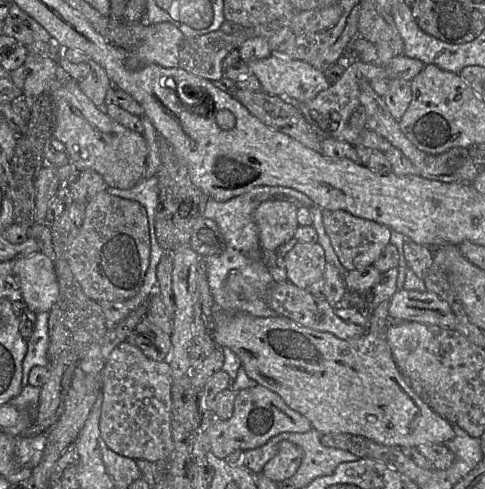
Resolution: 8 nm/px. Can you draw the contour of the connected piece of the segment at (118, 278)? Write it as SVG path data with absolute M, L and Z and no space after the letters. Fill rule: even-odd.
M106 190L97 193L85 206L84 221L68 238L66 259L83 293L89 299L122 301L139 291L149 265L150 235L147 212L139 202L109 194Z

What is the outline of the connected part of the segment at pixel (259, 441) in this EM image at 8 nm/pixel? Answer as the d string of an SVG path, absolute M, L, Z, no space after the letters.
M257 384L236 393L232 416L227 420L215 419L206 434L210 451L219 459L230 453L250 450L264 445L270 438L283 433L306 433L312 428L310 421L286 405L276 393Z

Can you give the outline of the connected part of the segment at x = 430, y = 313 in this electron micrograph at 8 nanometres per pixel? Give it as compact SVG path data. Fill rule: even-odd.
M397 290L389 300L388 316L395 322L419 322L455 329L455 316L450 306L427 290Z

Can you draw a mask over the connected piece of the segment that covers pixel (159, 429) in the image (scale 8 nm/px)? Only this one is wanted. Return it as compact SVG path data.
M126 341L106 359L102 372L100 435L115 453L148 462L168 460L174 451L171 434L171 380L167 361L151 360Z

